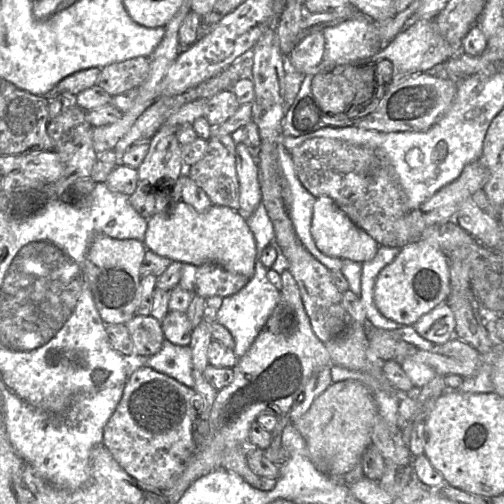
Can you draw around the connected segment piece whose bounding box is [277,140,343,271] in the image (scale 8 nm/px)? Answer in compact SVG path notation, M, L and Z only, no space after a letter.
M281 140L278 143L278 159L282 179L290 193L289 217L305 248L330 271L341 270L343 260L323 254L316 246L311 234L313 206L316 197L300 182L290 153Z

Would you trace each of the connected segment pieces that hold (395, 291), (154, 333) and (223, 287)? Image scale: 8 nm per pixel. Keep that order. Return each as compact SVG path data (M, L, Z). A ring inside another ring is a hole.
M420 240L401 248L396 258L379 273L374 301L384 317L403 326L413 326L424 314L445 302L449 293L448 259L435 244Z
M135 315L125 325L129 330L136 355L151 356L160 351L165 337L156 318L151 315Z
M206 263L198 267L193 293L205 299L212 296L222 298L236 294L250 278L226 270L215 263Z

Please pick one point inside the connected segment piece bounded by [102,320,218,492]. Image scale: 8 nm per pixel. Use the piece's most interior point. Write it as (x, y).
(150, 434)

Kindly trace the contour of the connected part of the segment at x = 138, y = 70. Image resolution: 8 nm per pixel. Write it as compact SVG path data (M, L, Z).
M136 57L102 68L97 85L113 97L138 88L146 80L148 73L148 57Z

